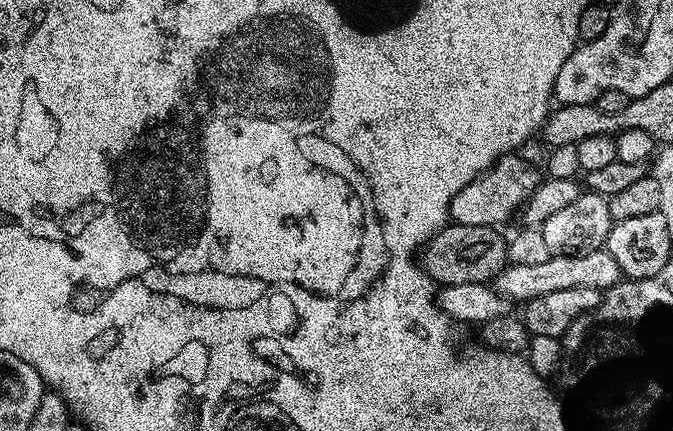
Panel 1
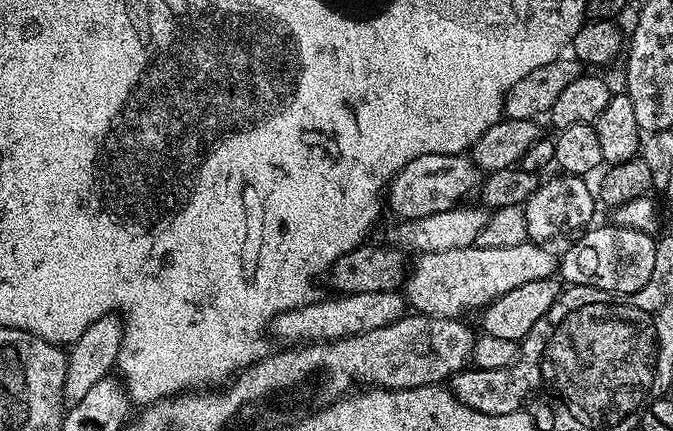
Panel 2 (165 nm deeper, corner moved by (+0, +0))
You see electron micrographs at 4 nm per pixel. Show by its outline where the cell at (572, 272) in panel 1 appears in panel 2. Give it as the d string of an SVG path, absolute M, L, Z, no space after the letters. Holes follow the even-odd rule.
M525 242L518 246L498 246L497 248L459 248L458 250L442 250L441 252L426 252L419 257L416 269L409 271L402 292L407 303L412 304L421 316L433 316L434 318L446 318L454 320L467 317L467 312L479 313L488 307L502 294L510 294L518 286L535 280L550 280L558 272L558 256L552 253L551 247L540 242Z

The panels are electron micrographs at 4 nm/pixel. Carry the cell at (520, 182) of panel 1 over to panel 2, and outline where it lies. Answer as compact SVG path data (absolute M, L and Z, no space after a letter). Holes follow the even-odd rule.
M454 152L422 154L409 160L386 190L386 204L400 220L417 220L442 210L450 210L459 205L468 195L475 193L482 183L480 167L467 155Z

